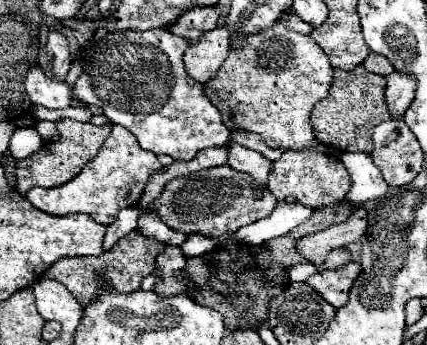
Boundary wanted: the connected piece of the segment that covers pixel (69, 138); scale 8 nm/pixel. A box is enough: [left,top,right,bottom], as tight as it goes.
[16,119,110,195]

